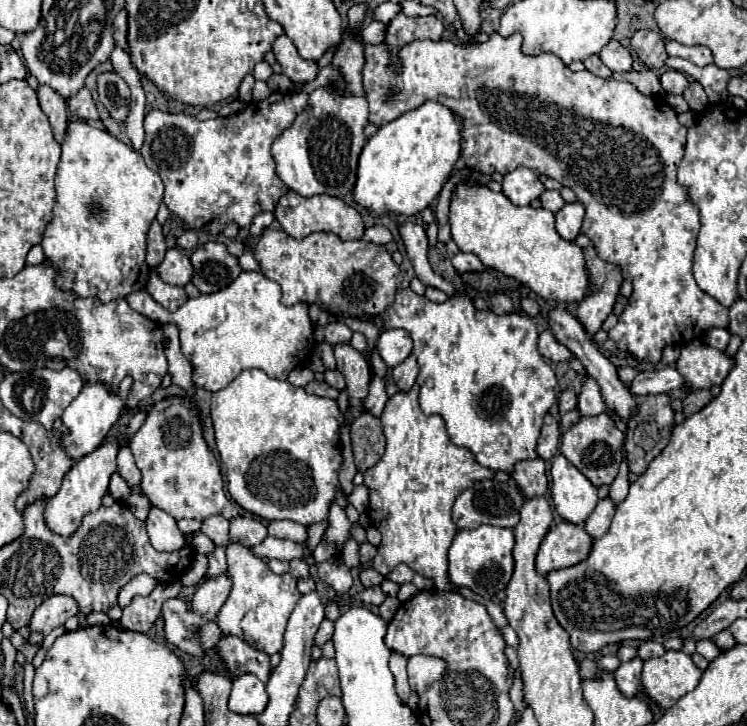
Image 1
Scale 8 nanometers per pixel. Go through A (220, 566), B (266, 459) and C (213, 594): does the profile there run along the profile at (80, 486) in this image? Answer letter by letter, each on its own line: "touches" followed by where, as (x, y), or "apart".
A: apart
B: apart
C: apart

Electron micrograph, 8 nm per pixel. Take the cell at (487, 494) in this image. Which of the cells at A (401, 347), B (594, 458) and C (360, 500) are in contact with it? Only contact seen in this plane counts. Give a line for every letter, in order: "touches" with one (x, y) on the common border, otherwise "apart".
A: apart
B: apart
C: apart

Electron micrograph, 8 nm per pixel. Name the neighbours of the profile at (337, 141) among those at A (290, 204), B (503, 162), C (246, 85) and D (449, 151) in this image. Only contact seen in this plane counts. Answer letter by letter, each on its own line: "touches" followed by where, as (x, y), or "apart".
A: touches (314, 195)
B: touches (362, 83)
C: apart
D: touches (357, 165)

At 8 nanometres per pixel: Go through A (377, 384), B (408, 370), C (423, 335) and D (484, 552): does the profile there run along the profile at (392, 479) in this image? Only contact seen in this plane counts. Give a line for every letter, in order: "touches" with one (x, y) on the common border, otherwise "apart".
A: touches (384, 407)
B: touches (408, 389)
C: touches (448, 433)
D: touches (447, 554)

